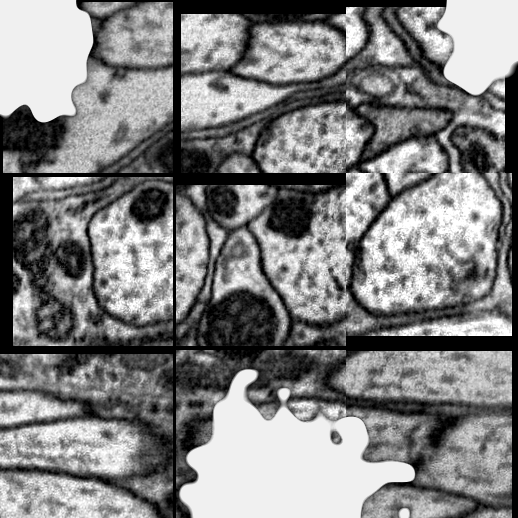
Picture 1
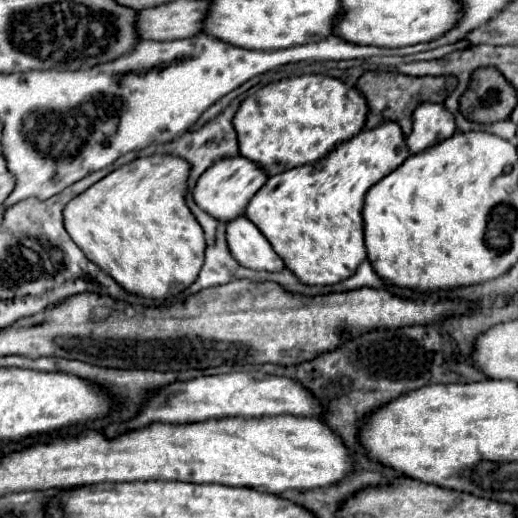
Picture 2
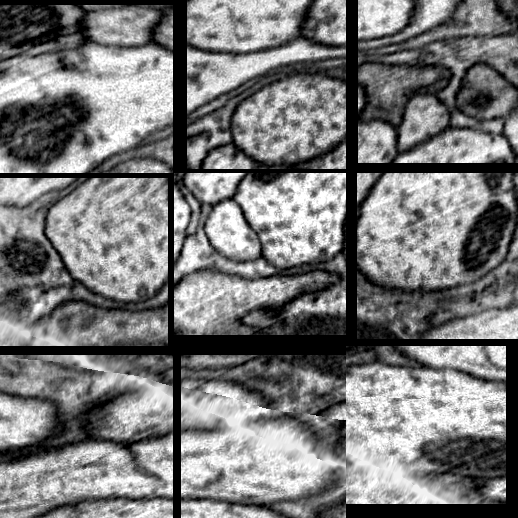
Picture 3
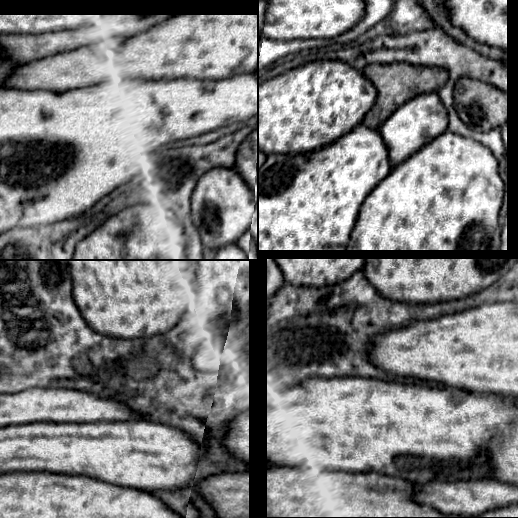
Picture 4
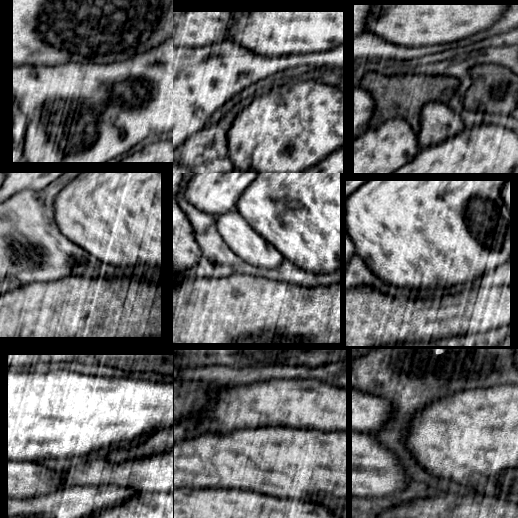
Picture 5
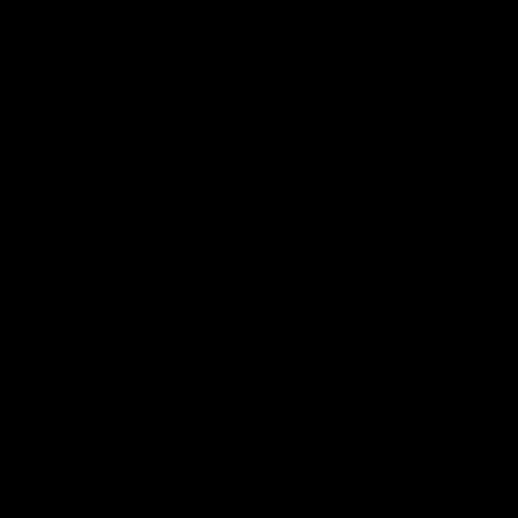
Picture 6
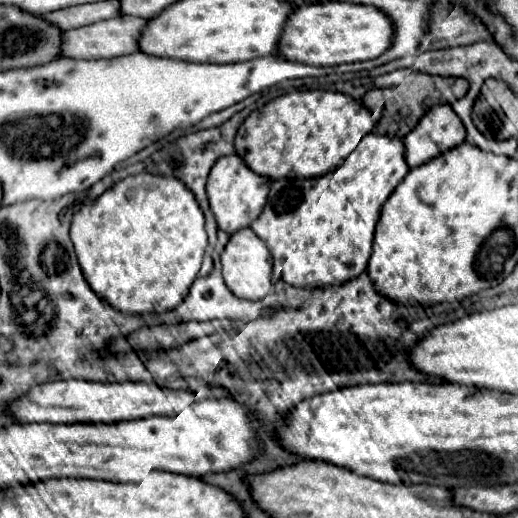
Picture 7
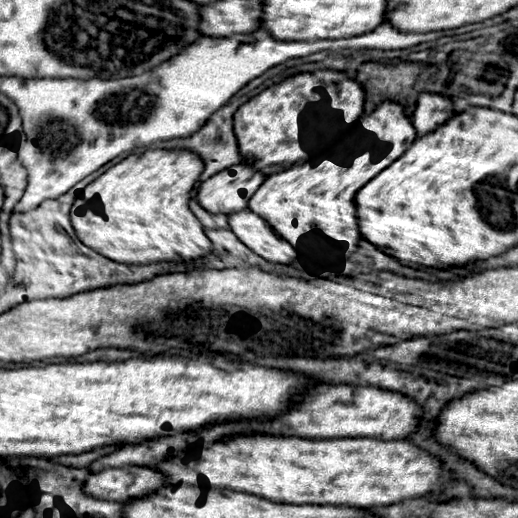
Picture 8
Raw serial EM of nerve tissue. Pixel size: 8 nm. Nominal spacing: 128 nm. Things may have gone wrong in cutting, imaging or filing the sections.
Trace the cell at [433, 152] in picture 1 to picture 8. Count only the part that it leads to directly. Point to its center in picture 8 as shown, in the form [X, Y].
[433, 108]

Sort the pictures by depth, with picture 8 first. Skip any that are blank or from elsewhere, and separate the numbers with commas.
8, 5, 2, 3, 7, 4, 1

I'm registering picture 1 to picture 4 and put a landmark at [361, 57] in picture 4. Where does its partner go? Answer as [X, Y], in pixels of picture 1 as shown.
[353, 88]

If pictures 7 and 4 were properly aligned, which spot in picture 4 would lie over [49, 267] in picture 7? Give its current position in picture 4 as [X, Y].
[42, 282]

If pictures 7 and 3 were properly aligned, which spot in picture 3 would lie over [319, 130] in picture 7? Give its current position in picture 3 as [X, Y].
[317, 118]

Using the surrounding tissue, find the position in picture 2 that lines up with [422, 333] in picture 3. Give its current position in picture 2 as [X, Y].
[438, 341]

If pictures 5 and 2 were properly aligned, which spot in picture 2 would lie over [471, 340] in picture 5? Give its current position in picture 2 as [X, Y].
[480, 333]

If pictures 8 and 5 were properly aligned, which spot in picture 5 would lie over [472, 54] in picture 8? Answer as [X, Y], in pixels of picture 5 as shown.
[485, 61]

